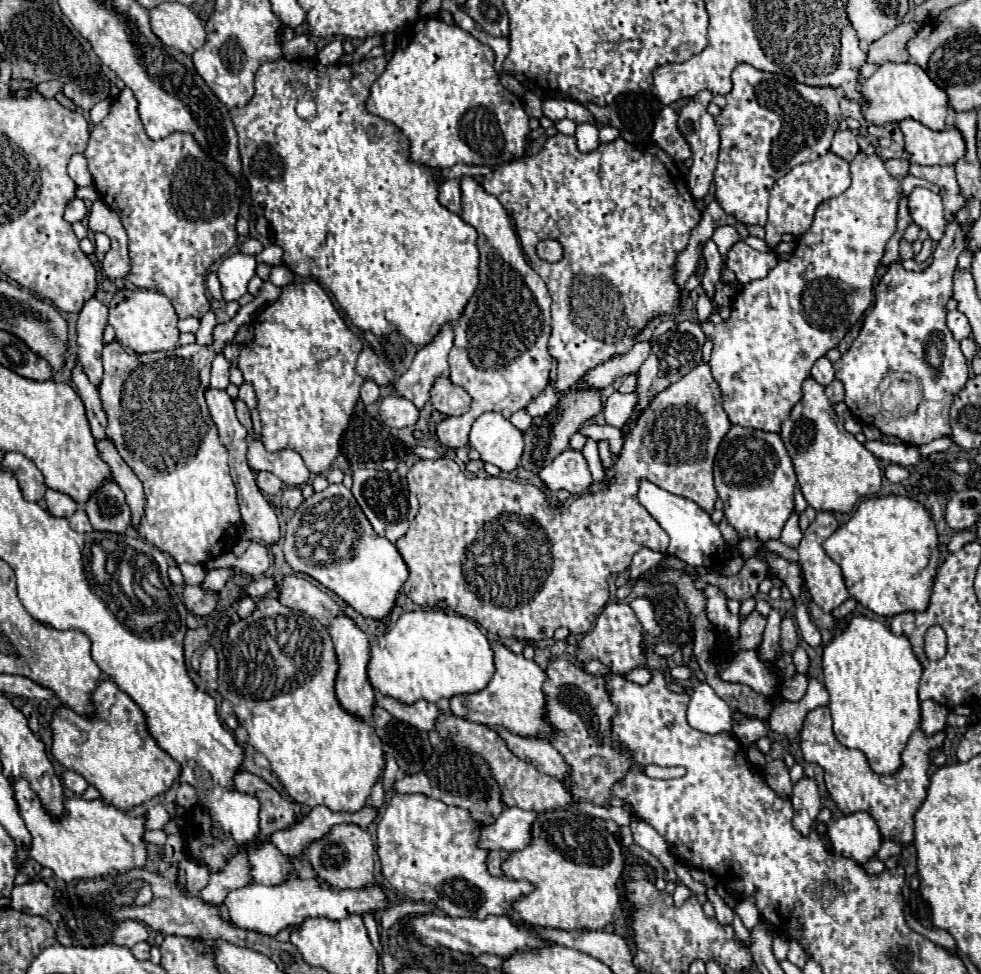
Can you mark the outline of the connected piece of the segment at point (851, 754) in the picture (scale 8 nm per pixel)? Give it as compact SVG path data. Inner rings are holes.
M820 706L820 708L814 708L806 714L806 720L804 720L804 736L802 736L802 750L804 750L804 758L808 762L816 762L824 768L826 776L826 788L832 796L832 800L836 802L836 806L844 812L844 814L852 814L852 812L868 812L880 826L880 834L884 838L890 838L890 840L898 840L902 844L908 844L912 842L914 838L914 814L916 810L920 808L920 802L924 802L926 794L928 794L928 784L930 784L930 778L928 778L928 768L930 768L930 752L938 750L946 738L946 732L940 730L932 736L926 736L922 730L916 730L910 740L908 740L908 746L902 754L902 766L898 770L898 774L894 776L878 776L870 764L866 762L866 756L860 752L860 750L850 750L846 748L844 744L840 744L836 740L833 732L833 722L828 710L828 706Z

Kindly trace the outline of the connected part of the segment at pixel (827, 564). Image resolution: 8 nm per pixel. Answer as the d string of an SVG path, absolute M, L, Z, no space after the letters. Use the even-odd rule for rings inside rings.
M818 512L816 514L816 520L806 528L804 532L804 538L800 540L800 546L798 546L798 562L800 562L800 568L802 568L802 576L804 576L804 584L808 588L808 594L812 598L814 604L818 604L822 608L822 612L832 612L834 608L838 608L844 600L848 600L848 590L846 590L846 584L844 584L844 578L842 578L842 572L840 572L840 566L836 562L832 562L824 548L822 548L822 542L838 528L838 522L834 518L832 512Z

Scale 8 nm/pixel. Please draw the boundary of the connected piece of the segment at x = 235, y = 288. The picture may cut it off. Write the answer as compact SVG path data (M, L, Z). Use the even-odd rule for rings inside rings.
M242 252L226 256L218 266L218 280L222 284L222 296L226 302L238 300L248 292L248 282L256 274L256 256Z

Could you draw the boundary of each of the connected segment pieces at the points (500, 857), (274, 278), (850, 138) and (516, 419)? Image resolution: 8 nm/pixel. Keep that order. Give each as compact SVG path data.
M506 850L490 852L490 854L488 854L488 870L490 870L490 874L494 874L494 876L502 876L500 866L502 866L502 862L504 862L508 856L510 856L510 852L506 852Z
M280 264L280 266L274 266L274 268L272 268L270 282L272 282L274 286L286 286L286 284L290 284L292 280L294 280L294 274L292 274L284 264Z
M844 130L844 132L838 132L832 140L832 148L830 148L836 156L844 158L846 162L850 162L858 152L858 142L856 142L856 134L852 130Z
M518 410L516 414L512 414L512 418L510 418L510 422L518 428L518 430L526 430L528 426L530 426L530 422L532 422L532 418L526 414L526 410Z

